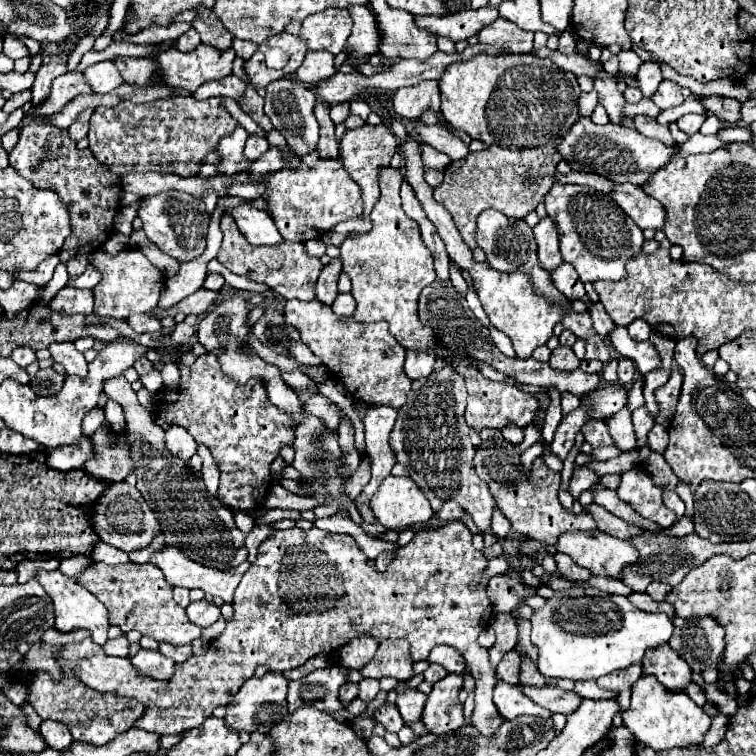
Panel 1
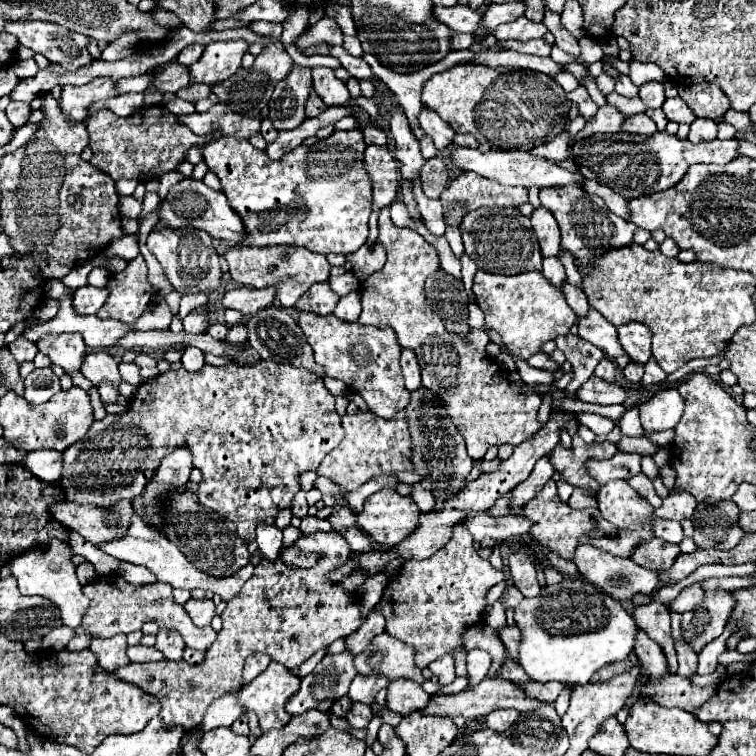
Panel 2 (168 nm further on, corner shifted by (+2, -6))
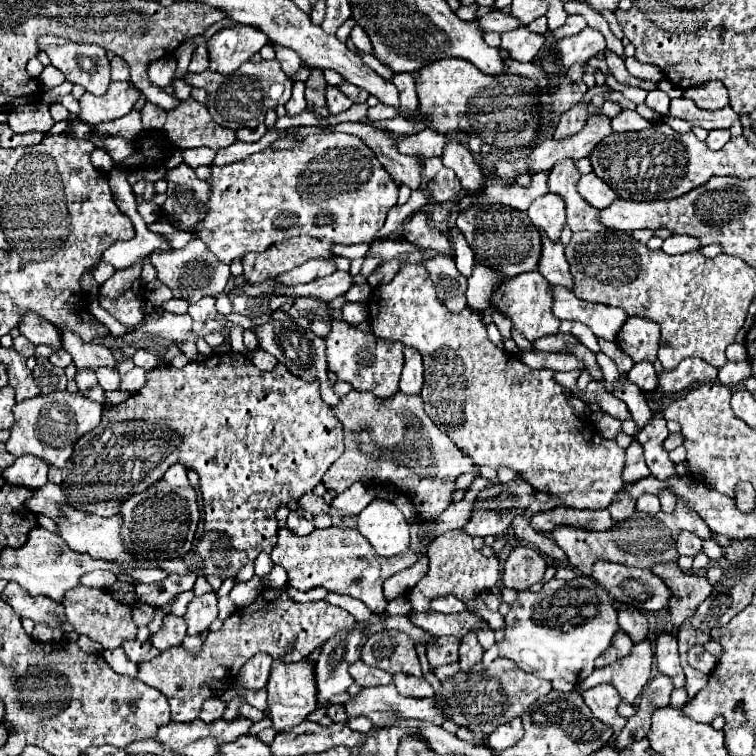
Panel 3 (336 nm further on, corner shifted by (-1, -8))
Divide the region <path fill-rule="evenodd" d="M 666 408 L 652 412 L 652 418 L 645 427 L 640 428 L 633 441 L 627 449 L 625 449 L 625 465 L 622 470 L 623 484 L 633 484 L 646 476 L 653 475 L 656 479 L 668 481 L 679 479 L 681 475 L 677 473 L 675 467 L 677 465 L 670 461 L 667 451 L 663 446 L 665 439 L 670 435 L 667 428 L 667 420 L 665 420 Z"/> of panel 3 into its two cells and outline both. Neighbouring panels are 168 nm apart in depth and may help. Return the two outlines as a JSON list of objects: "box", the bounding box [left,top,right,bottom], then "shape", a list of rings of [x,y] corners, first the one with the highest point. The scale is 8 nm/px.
[{"box":[636,408,681,481],"shape":[[[666,408],[652,412],[652,418],[645,427],[640,428],[636,434],[636,441],[644,450],[647,467],[651,474],[664,481],[679,479],[681,475],[677,473],[677,465],[670,461],[667,451],[663,446],[665,439],[670,435],[665,420]]]},{"box":[622,436,651,484],"shape":[[[636,436],[632,438],[631,445],[625,449],[625,465],[624,470],[622,470],[623,484],[633,484],[651,475],[651,470],[647,467],[645,461],[642,446],[636,441]]]}]

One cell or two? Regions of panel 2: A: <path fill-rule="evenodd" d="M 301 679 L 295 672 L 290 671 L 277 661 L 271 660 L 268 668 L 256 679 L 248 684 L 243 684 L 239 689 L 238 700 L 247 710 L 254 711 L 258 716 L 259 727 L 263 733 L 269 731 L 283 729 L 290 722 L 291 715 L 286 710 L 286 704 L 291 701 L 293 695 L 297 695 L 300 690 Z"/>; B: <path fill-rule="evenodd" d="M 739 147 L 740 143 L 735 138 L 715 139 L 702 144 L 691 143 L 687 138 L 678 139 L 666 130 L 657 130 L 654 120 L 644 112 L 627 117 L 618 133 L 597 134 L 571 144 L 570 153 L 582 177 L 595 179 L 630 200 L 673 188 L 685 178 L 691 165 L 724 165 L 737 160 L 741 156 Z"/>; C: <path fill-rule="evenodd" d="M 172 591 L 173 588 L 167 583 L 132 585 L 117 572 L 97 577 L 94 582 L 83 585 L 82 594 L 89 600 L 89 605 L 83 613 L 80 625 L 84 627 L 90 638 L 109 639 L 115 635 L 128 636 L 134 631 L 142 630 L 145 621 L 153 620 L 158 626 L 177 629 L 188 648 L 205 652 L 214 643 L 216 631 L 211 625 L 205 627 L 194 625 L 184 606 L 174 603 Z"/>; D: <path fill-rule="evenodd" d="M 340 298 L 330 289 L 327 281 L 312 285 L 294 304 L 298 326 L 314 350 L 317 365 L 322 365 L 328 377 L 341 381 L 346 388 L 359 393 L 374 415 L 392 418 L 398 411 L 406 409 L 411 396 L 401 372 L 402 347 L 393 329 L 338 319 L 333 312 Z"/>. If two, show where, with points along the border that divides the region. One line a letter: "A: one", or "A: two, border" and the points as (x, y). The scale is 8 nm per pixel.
A: one
B: two, border (621, 130), (649, 135), (657, 131)
C: one
D: two, border (297, 313), (299, 311), (306, 311), (315, 312), (319, 315), (332, 314)

